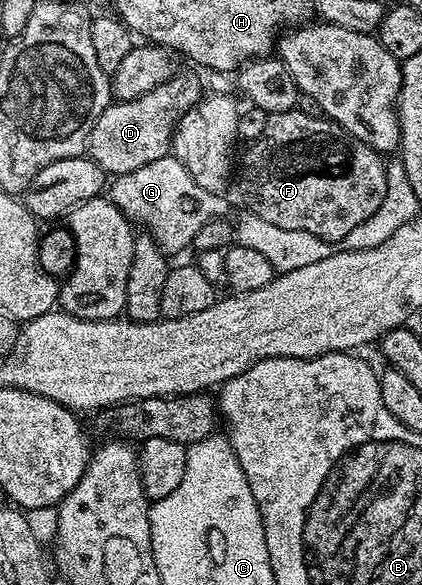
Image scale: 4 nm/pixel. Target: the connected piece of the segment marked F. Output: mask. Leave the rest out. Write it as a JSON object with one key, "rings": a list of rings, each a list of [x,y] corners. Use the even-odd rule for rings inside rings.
{"rings":[[[296,111],[271,112],[264,122],[264,134],[260,134],[260,138],[256,138],[247,148],[250,149],[242,160],[242,196],[246,199],[245,207],[251,213],[264,218],[267,222],[272,222],[275,226],[283,227],[284,230],[308,231],[309,234],[314,234],[324,241],[340,242],[356,226],[371,218],[384,200],[387,161],[374,149],[360,142],[352,133],[345,132],[339,124],[329,118],[308,118],[308,114],[300,114]]]}

